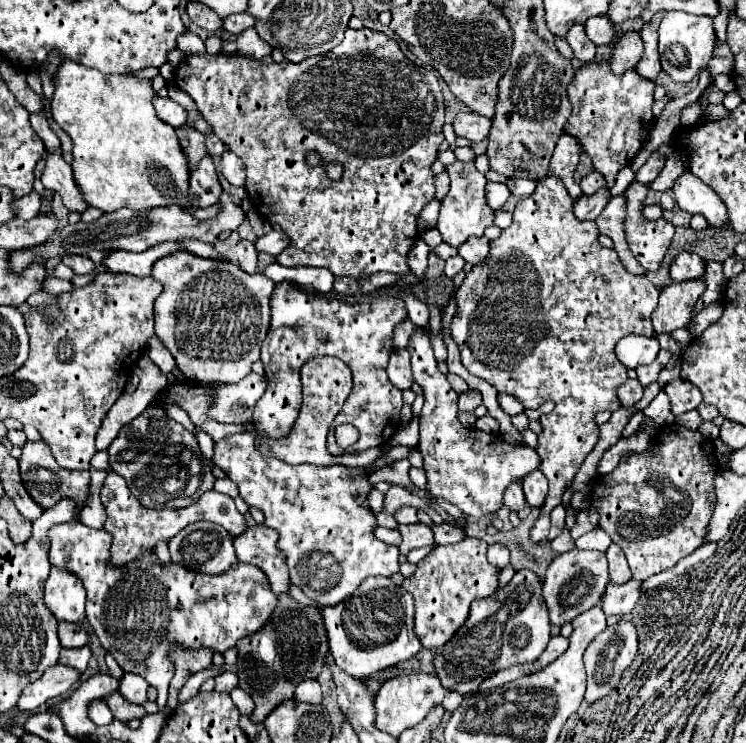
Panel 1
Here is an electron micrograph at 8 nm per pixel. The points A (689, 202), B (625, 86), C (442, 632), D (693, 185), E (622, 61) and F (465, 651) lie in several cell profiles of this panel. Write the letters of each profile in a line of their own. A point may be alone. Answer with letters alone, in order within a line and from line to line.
A D
B
C
E
F

